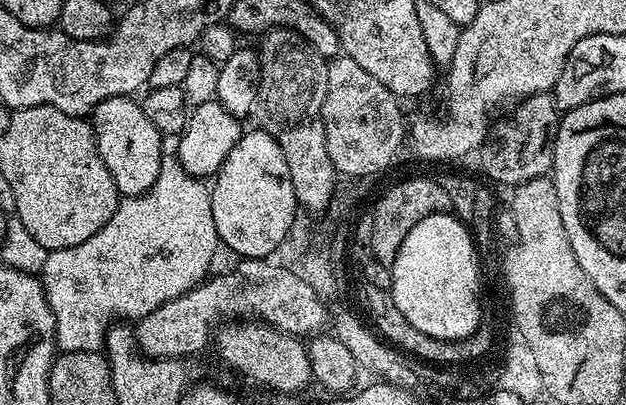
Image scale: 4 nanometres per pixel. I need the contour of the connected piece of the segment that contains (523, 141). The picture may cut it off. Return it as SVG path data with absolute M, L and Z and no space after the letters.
M547 93L528 96L513 108L512 113L498 121L503 123L495 122L480 151L487 177L494 183L503 183L507 189L513 189L533 179L549 176L554 169L554 148L551 144L558 132L559 118L554 96Z

